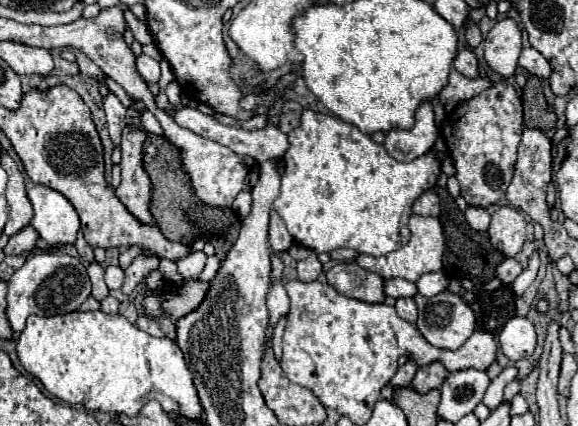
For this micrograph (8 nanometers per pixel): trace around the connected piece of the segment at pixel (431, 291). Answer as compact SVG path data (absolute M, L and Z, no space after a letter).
M436 271L436 273L426 273L418 279L418 293L424 297L432 297L438 293L444 293L448 289L448 275L444 271Z

